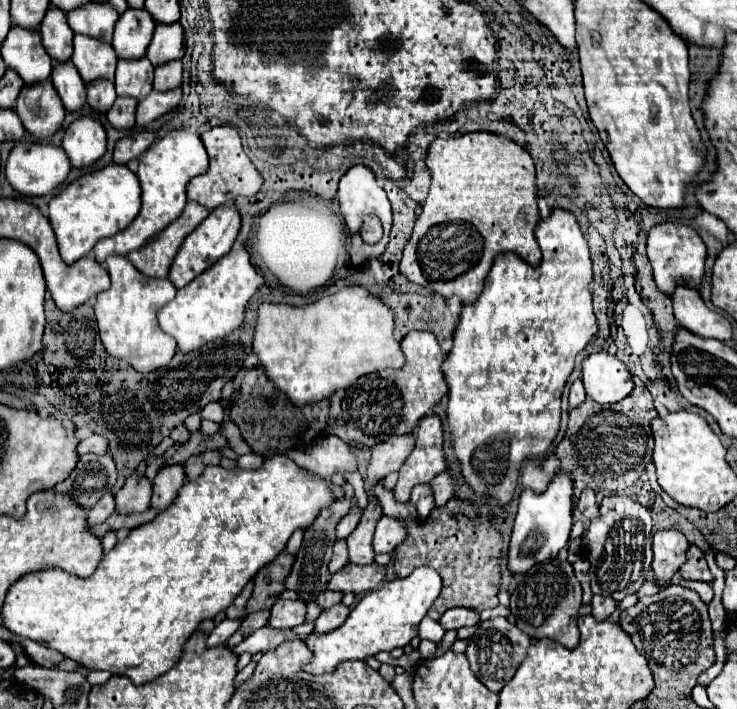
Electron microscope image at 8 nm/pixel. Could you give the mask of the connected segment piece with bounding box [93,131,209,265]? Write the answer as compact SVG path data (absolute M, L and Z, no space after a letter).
M169 131L161 141L157 141L153 147L149 147L145 151L145 159L139 159L139 183L141 183L141 211L137 215L137 219L123 231L119 231L117 235L113 235L111 239L101 239L97 243L97 247L93 249L95 253L95 261L97 263L105 263L105 259L109 255L129 255L131 251L139 249L147 239L151 239L153 235L157 235L161 229L165 229L171 221L175 221L185 203L185 185L195 177L201 175L203 171L207 171L209 167L209 157L205 153L205 147L199 139L199 135L189 133L189 131Z

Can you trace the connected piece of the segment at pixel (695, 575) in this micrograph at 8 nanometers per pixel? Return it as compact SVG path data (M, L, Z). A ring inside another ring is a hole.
M691 545L687 549L687 561L685 561L685 565L681 565L679 573L687 581L711 581L713 579L713 575L709 573L703 551L695 545Z

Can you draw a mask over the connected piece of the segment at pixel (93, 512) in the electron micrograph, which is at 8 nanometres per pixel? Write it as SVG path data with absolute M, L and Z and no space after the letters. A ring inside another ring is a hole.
M105 493L105 495L99 499L99 503L87 511L87 523L89 523L89 527L95 527L95 525L103 523L113 511L115 511L113 495L111 495L111 493Z

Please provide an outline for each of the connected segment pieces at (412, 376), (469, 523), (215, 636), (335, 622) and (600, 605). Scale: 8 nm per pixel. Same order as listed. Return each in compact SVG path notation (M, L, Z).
M411 331L403 337L401 351L405 353L405 365L401 369L381 369L367 375L351 385L343 397L343 419L347 425L377 441L385 441L393 435L409 435L419 419L429 415L445 395L445 375L441 371L445 353L441 351L437 337L429 331Z
M383 483L375 485L375 493L379 495L383 515L403 519L407 527L407 539L395 547L395 573L399 577L407 577L421 563L429 563L435 571L439 571L443 579L441 597L431 605L427 613L431 619L437 621L451 607L467 607L481 613L483 609L499 605L497 591L501 535L497 529L493 529L489 505L471 505L451 499L447 505L431 511L427 519L433 521L419 523L415 507L411 503L395 503L395 497L391 491L383 489Z
M223 619L213 631L211 631L211 635L207 637L207 647L217 647L217 645L223 645L237 629L239 629L239 625L241 625L241 621L239 619Z
M339 603L339 605L331 607L331 609L325 609L325 611L317 617L313 633L315 633L315 635L323 635L323 633L329 633L329 631L337 629L337 627L347 619L347 615L349 615L349 607L345 607L343 603Z
M595 595L591 605L593 605L593 617L597 621L605 621L617 607L617 603L611 597L603 597L603 595Z

